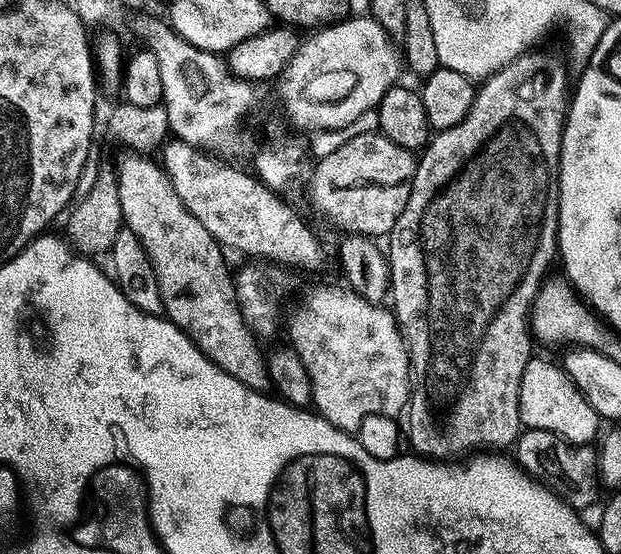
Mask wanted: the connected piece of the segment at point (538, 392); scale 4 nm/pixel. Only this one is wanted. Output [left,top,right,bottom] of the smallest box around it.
[518,355,600,446]

